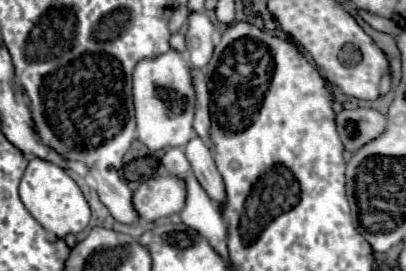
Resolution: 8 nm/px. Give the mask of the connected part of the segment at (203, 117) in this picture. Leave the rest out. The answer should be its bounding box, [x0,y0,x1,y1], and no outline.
[191,68,211,140]

